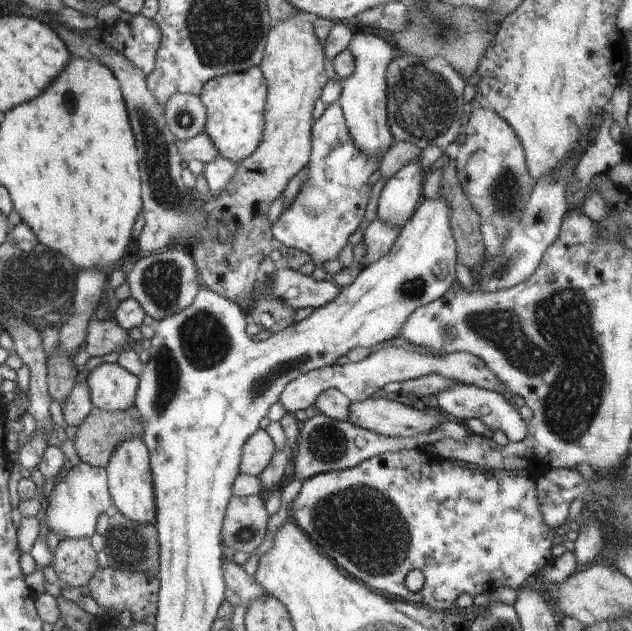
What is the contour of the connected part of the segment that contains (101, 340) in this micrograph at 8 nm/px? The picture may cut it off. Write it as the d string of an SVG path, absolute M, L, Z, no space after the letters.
M94 317L90 319L84 345L84 350L90 355L90 358L101 358L110 353L124 352L130 349L137 353L142 351L138 342L134 341L116 320L97 320Z

